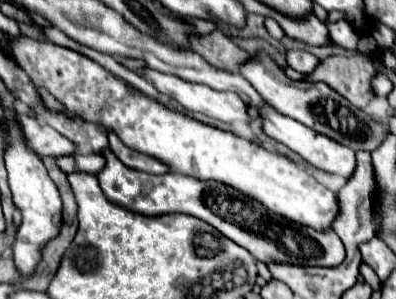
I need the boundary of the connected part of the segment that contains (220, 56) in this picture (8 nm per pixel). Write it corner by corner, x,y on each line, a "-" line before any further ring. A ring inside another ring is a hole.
213,31
203,37
191,37
189,39
191,49
199,53
207,63
211,63
217,69
237,73
239,63
243,59
251,59
251,55
243,49
239,49
229,37
225,37
221,31

